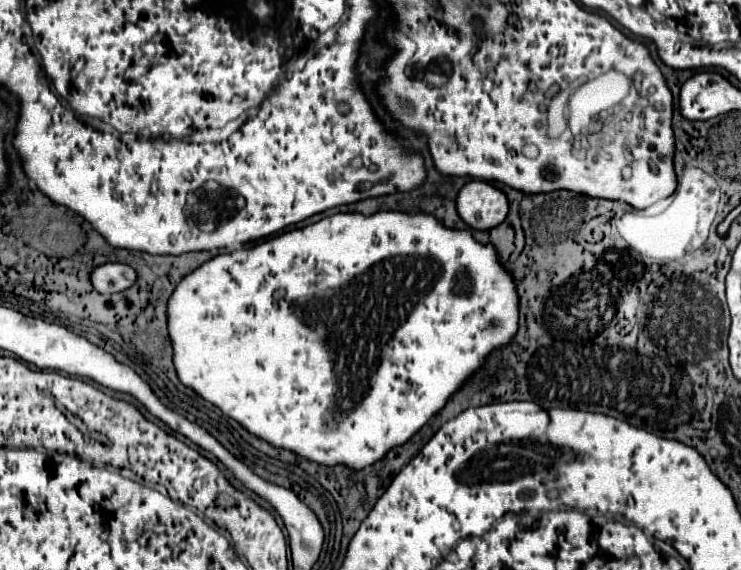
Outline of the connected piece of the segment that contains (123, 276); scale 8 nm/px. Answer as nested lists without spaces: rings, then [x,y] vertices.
[[[106,263],[94,269],[92,285],[100,293],[126,291],[136,283],[136,271],[126,263]]]

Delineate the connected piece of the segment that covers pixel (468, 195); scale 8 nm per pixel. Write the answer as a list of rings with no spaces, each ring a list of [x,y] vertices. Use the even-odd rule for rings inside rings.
[[[470,181],[458,193],[458,213],[476,231],[490,231],[508,215],[508,199],[502,191],[484,181]]]

